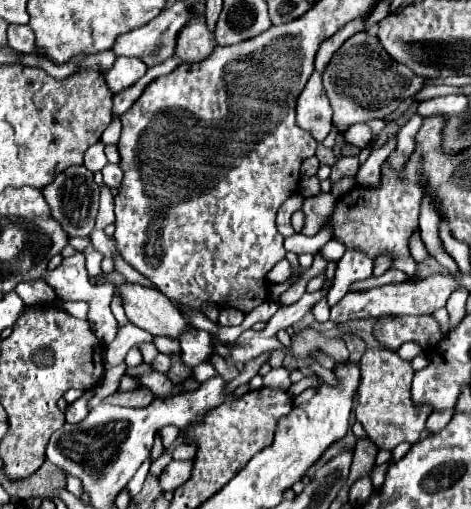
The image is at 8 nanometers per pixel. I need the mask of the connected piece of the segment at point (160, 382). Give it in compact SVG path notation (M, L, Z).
M152 371L137 377L141 386L148 388L154 394L155 398L161 398L165 394L171 392L171 382L167 380L165 374L161 372Z

